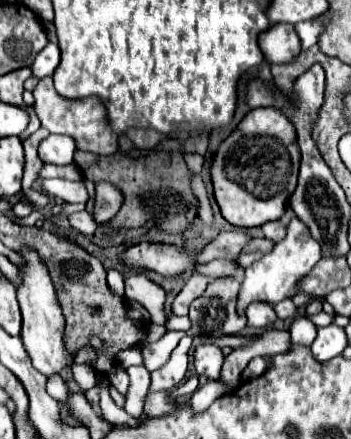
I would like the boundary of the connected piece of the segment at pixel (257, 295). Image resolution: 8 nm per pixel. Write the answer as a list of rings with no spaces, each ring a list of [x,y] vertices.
[[[292,216],[286,226],[286,238],[278,242],[272,248],[272,252],[268,252],[262,260],[246,268],[240,298],[238,298],[238,312],[244,312],[246,306],[254,300],[276,304],[284,298],[292,298],[296,292],[296,284],[318,264],[320,258],[322,258],[320,244],[310,236],[310,230],[306,228],[306,224],[302,224],[302,220]]]

